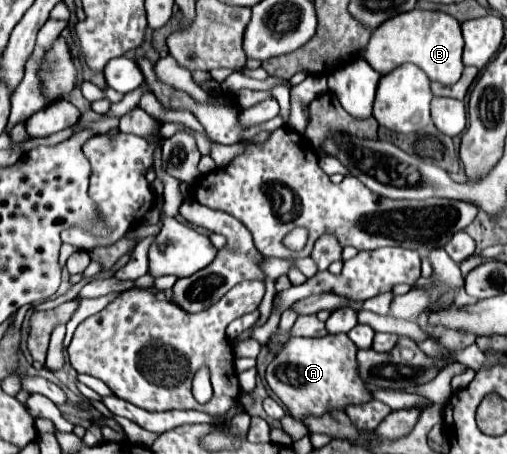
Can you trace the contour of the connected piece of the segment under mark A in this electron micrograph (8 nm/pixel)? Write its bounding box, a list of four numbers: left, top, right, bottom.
[267,334,371,420]

